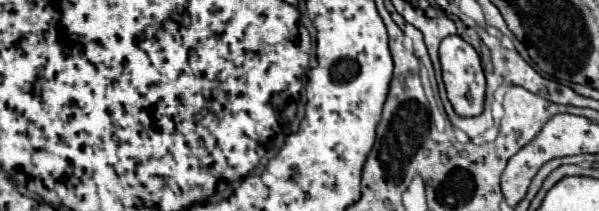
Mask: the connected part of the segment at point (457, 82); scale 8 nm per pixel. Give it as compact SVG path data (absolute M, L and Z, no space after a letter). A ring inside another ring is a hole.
M447 36L439 48L439 60L441 60L441 76L445 82L447 98L453 106L453 110L465 118L479 116L483 112L483 104L485 104L485 76L483 76L481 60L479 60L479 54L475 52L475 48L459 36Z

